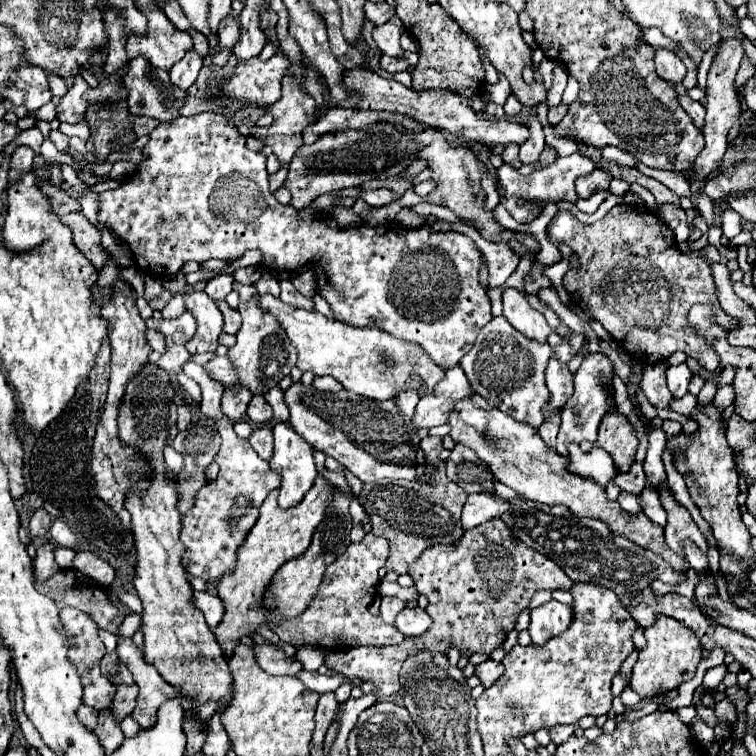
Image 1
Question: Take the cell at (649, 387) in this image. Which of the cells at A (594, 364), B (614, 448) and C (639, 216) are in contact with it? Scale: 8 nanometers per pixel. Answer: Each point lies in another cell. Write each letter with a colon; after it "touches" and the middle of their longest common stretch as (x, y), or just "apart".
A: apart
B: apart
C: touches (653, 364)

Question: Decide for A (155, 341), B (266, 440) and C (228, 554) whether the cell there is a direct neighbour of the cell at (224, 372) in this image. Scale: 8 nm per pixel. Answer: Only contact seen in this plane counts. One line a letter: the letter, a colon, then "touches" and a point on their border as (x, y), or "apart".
A: apart
B: apart
C: touches (213, 378)

